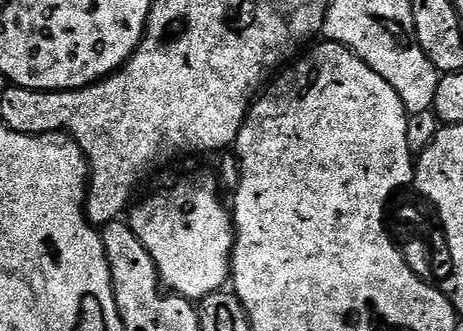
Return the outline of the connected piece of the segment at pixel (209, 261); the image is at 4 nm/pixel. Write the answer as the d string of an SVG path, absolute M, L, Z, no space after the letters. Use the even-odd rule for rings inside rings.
M192 176L189 180L180 180L173 188L164 188L144 201L133 203L127 213L126 222L132 232L146 246L146 254L160 275L161 285L169 293L184 296L190 301L199 302L210 294L221 291L229 283L232 270L232 243L236 241L234 225L229 209L220 201L218 180L212 176Z

